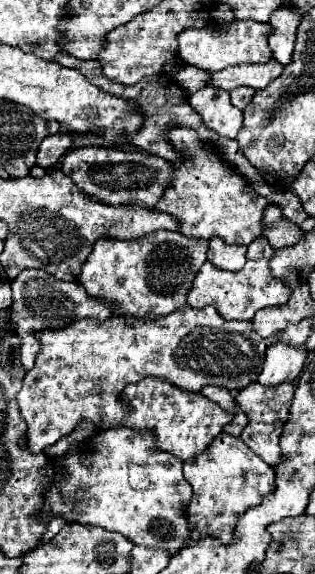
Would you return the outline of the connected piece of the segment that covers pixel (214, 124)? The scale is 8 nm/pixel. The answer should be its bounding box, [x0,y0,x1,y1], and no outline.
[190,85,242,139]

